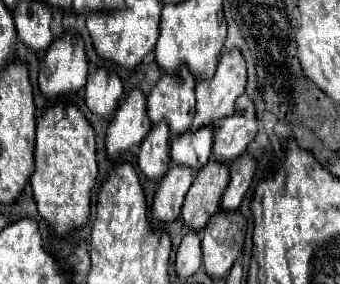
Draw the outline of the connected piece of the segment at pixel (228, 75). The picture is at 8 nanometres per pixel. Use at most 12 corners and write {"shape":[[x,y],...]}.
{"shape":[[234,47],[216,73],[196,81],[192,129],[232,115],[246,89],[246,61]]}

